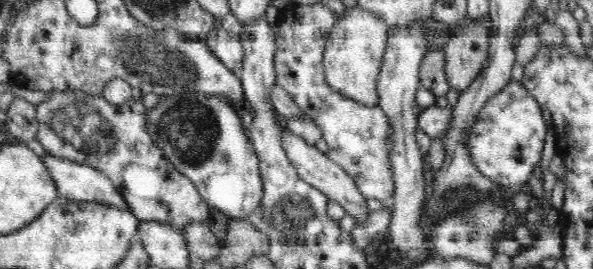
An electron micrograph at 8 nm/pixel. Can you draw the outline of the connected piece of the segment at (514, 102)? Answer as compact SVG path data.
M510 79L495 94L481 107L465 144L472 163L484 177L504 187L518 187L528 183L528 177L538 167L546 133L551 126L544 121L539 102L522 83Z

